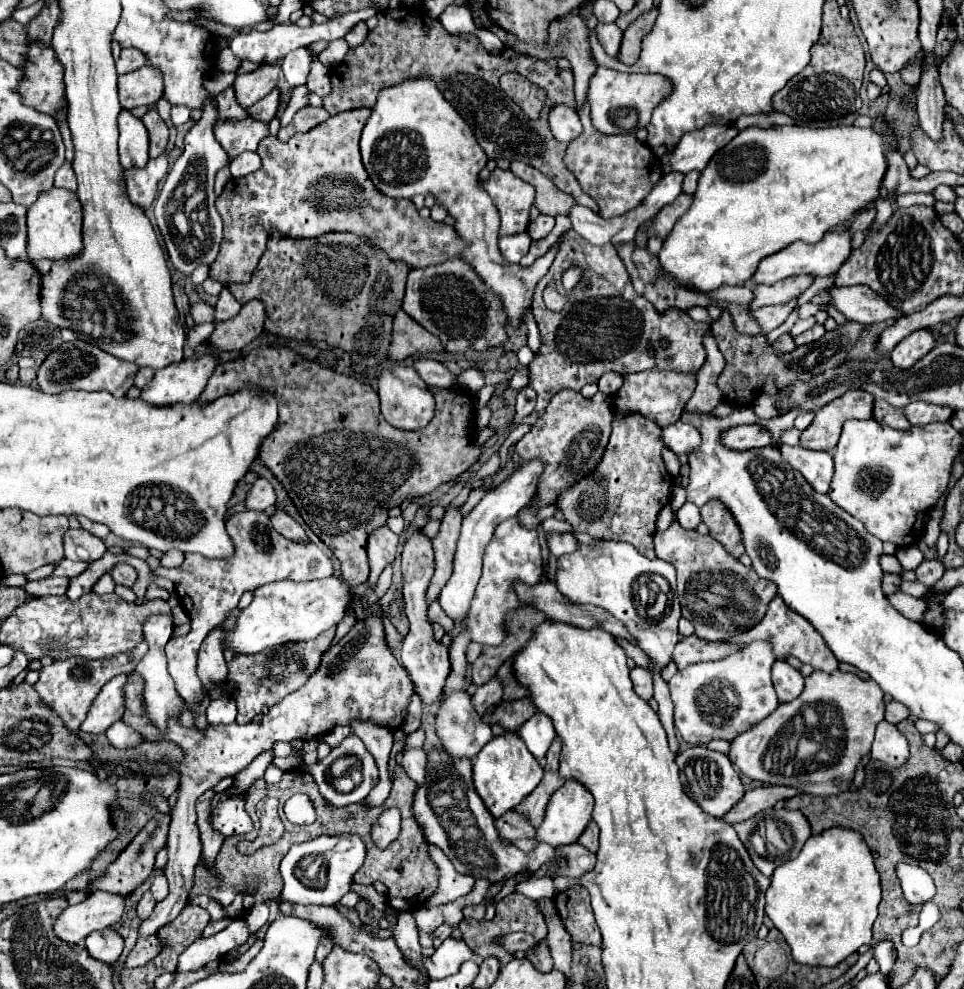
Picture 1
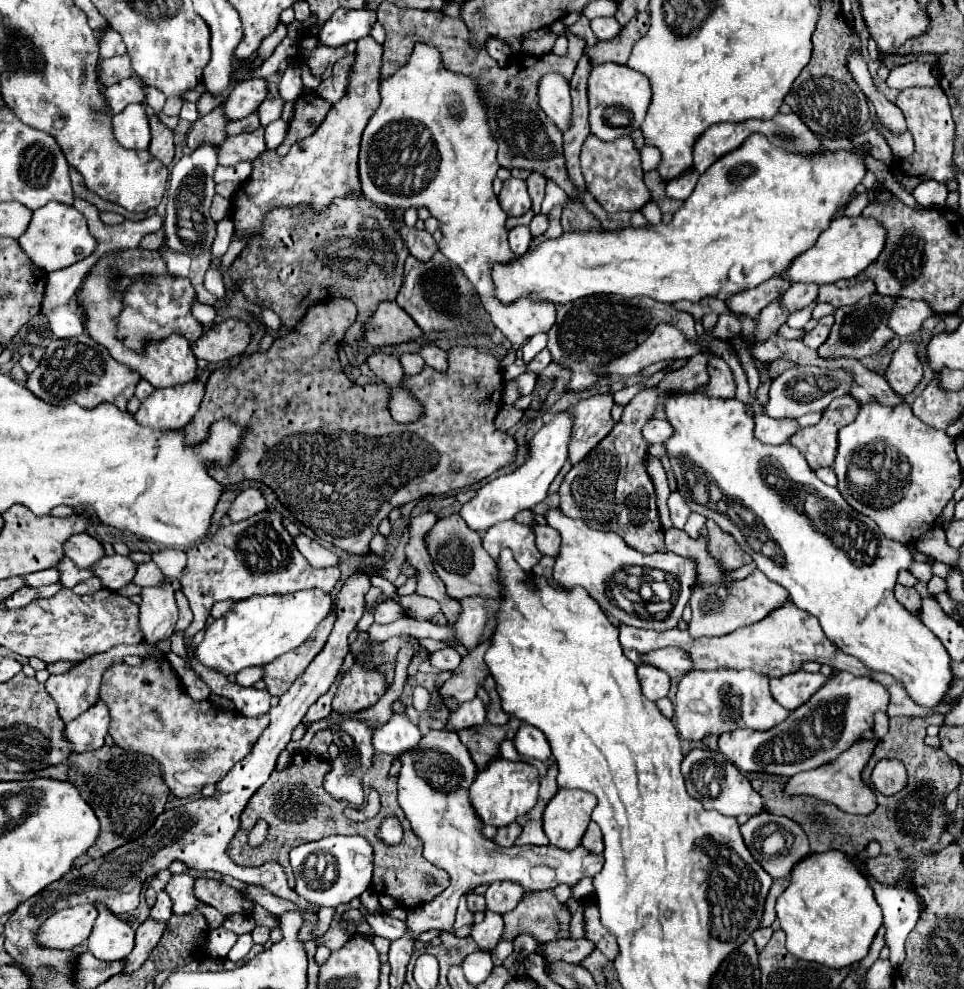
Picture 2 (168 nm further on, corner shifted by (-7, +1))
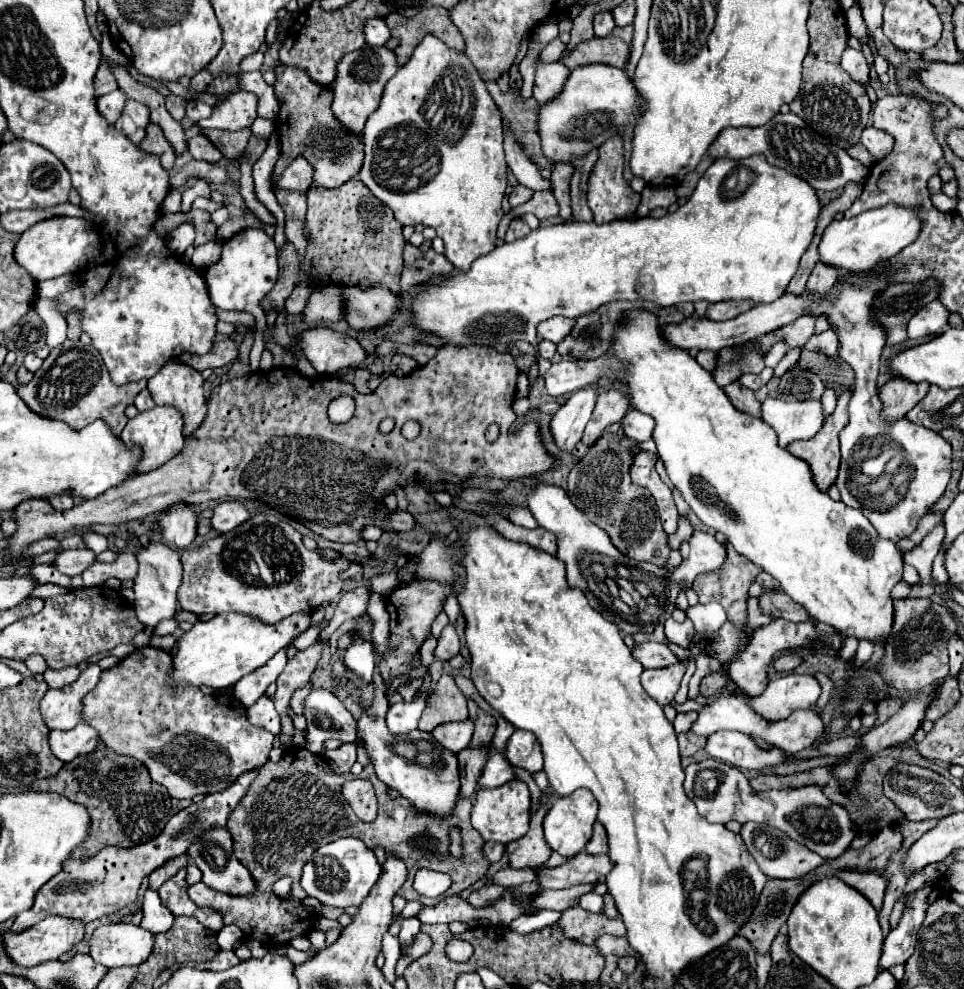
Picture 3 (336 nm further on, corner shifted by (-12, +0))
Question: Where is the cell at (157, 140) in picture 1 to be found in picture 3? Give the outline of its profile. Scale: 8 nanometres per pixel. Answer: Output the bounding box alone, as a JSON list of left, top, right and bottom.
[138,122,176,170]

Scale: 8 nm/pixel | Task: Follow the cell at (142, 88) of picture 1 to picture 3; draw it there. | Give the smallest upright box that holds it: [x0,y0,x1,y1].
[96,90,126,124]

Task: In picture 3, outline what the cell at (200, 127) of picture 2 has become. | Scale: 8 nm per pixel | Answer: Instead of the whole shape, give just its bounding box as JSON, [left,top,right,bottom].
[188,134,222,164]

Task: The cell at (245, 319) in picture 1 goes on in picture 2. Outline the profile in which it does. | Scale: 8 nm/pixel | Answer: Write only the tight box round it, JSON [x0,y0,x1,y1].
[191,319,251,363]

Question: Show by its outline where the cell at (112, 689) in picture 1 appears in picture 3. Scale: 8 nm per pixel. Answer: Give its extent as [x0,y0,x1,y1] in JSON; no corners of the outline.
[48,722,98,762]

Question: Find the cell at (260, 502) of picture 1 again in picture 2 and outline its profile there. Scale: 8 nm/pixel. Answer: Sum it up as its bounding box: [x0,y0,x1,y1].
[229,487,267,521]

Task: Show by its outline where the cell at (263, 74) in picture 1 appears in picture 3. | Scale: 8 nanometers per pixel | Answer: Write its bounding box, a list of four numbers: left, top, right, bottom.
[198,92,258,130]

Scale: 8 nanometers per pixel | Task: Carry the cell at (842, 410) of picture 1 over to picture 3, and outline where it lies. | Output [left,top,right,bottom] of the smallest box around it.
[788,392,852,492]

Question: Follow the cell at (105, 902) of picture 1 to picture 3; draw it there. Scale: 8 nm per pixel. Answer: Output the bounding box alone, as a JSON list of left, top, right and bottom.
[4,916,84,968]

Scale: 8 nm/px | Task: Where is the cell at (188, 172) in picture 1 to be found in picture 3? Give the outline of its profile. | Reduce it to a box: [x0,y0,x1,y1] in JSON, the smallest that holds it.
[168,222,194,256]

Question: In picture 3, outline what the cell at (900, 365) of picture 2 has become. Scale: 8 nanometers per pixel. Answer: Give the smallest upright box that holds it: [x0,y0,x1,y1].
[878,378,930,424]

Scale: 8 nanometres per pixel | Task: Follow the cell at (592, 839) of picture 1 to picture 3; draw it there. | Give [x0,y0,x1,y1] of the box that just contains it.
[586,822,608,854]

